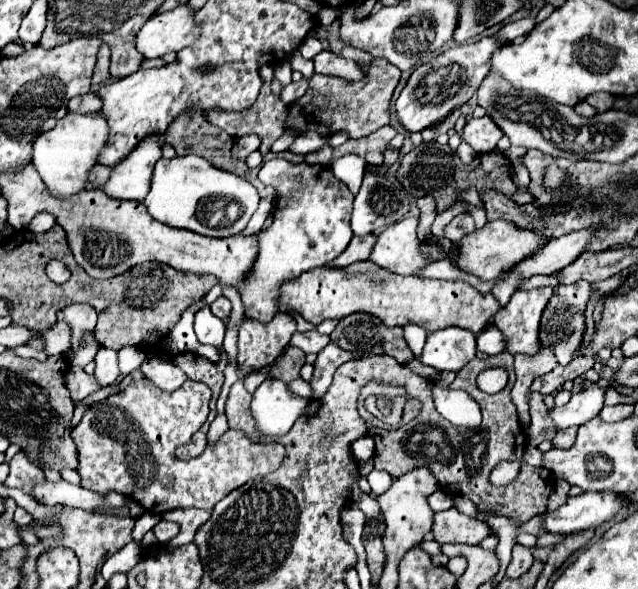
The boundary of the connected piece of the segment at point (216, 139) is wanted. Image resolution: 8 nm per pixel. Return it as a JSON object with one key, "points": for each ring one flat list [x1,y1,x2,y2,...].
{"points":[[200,110,192,112,191,122,187,124,185,120,175,120,165,132,165,140,177,150,179,156,183,154,203,156,213,166,239,176,237,164,241,160,231,158,231,146,235,140,225,130,207,122]]}

